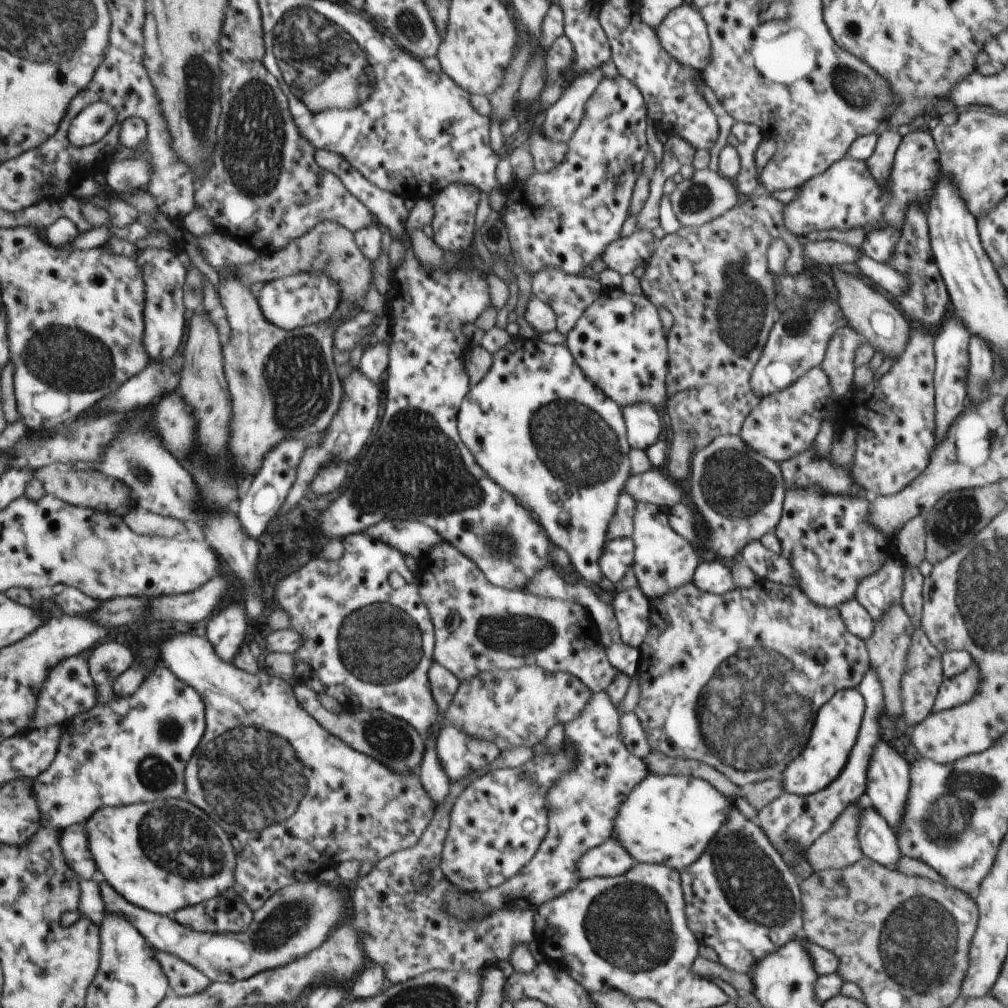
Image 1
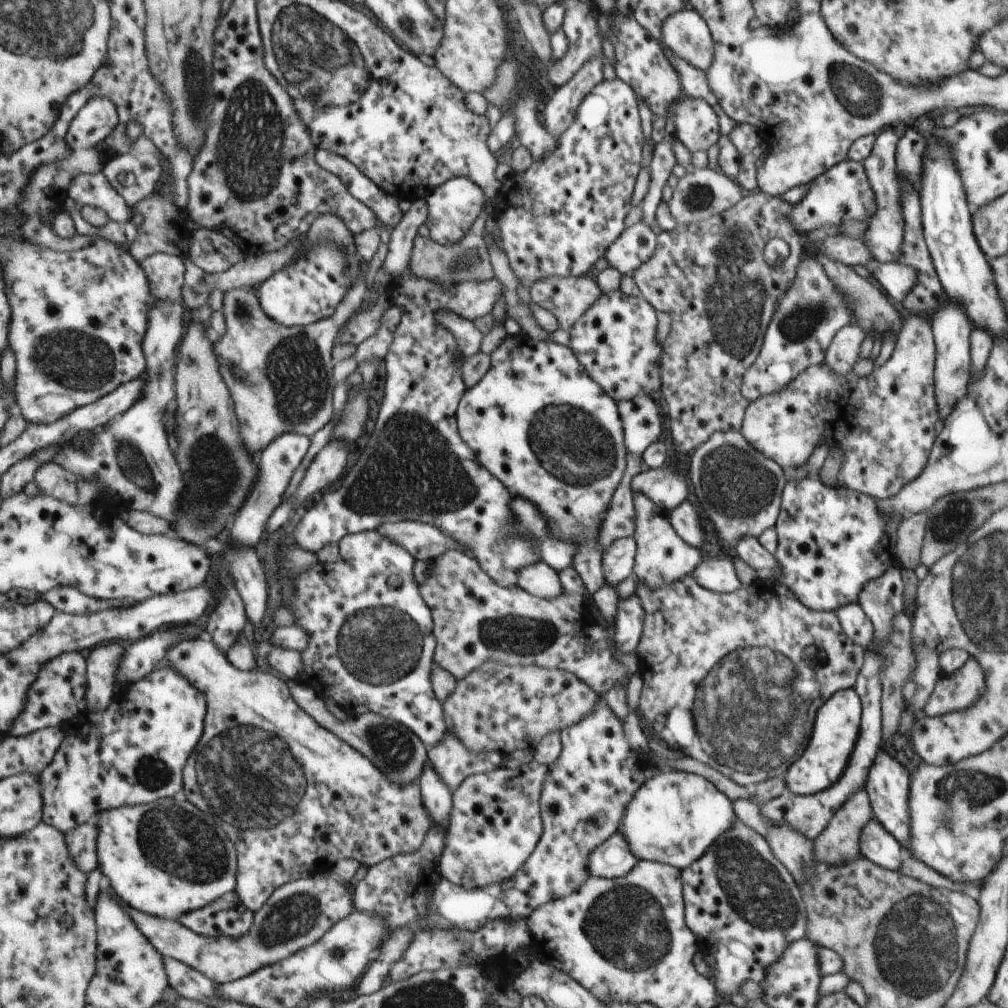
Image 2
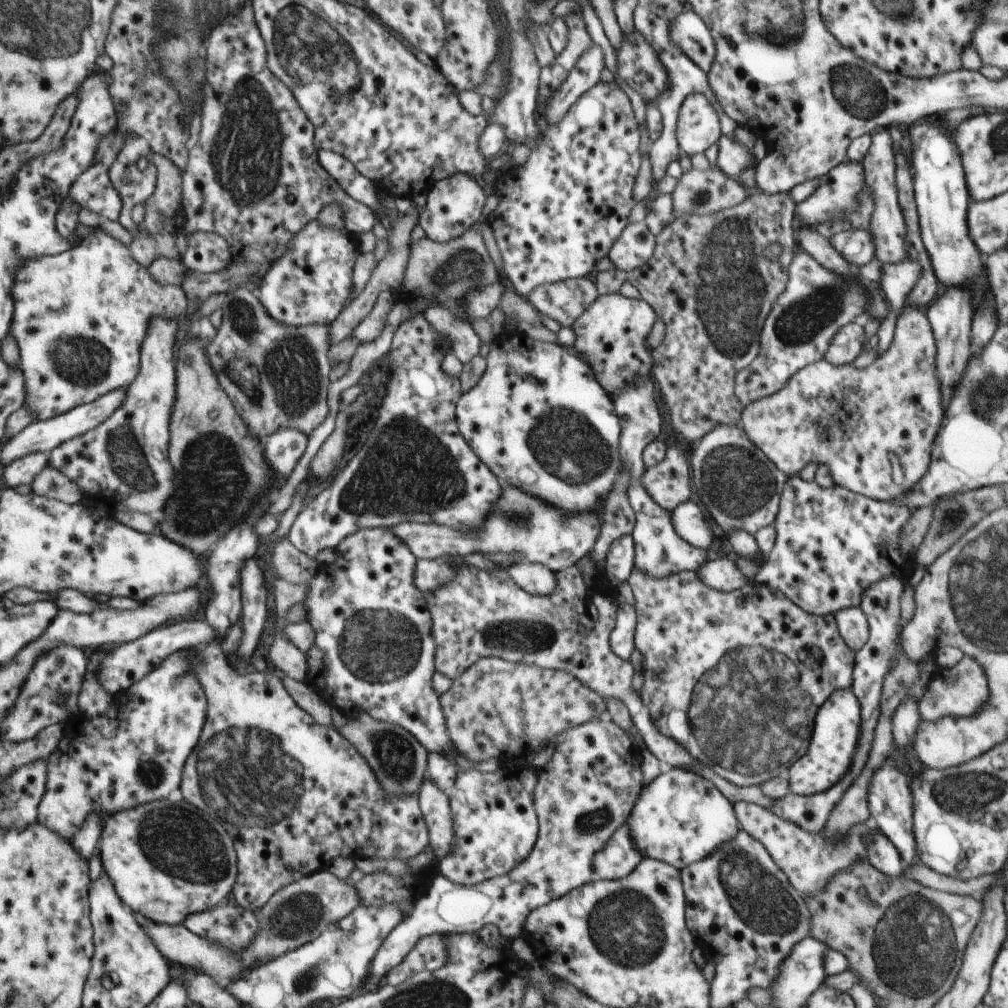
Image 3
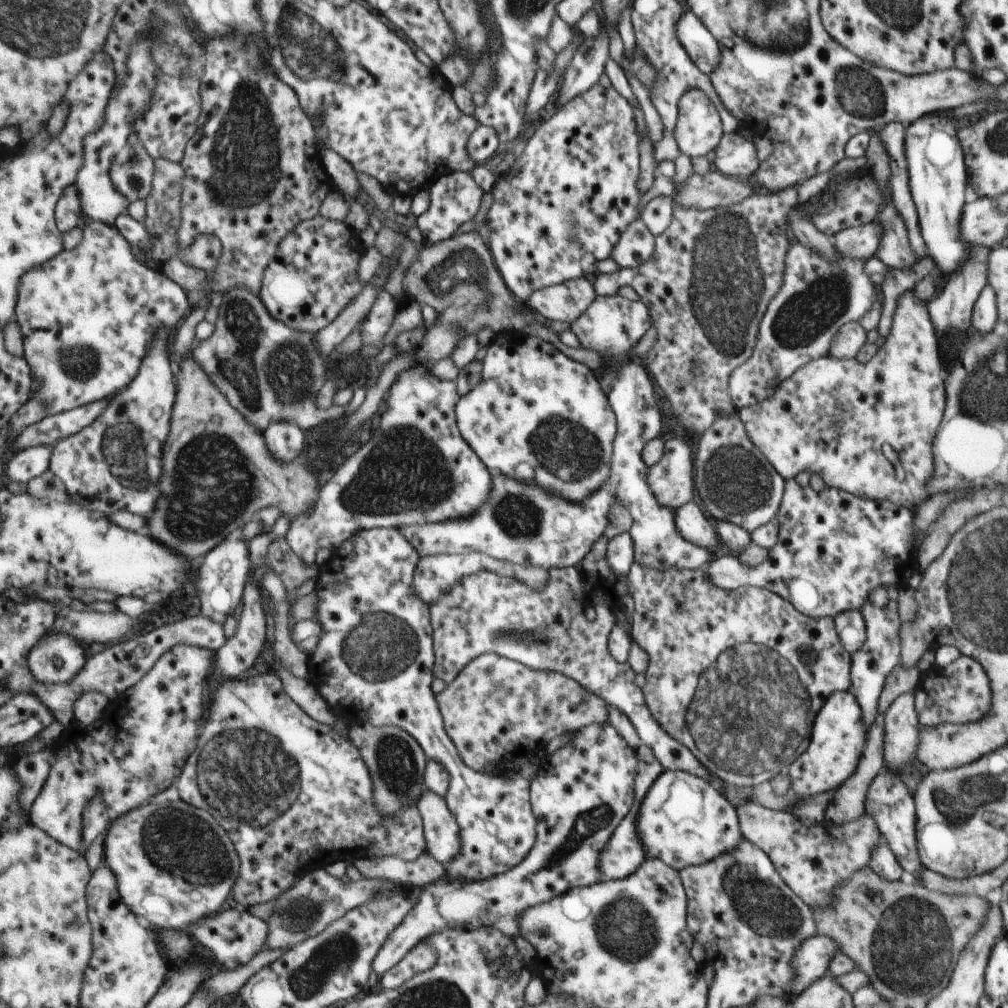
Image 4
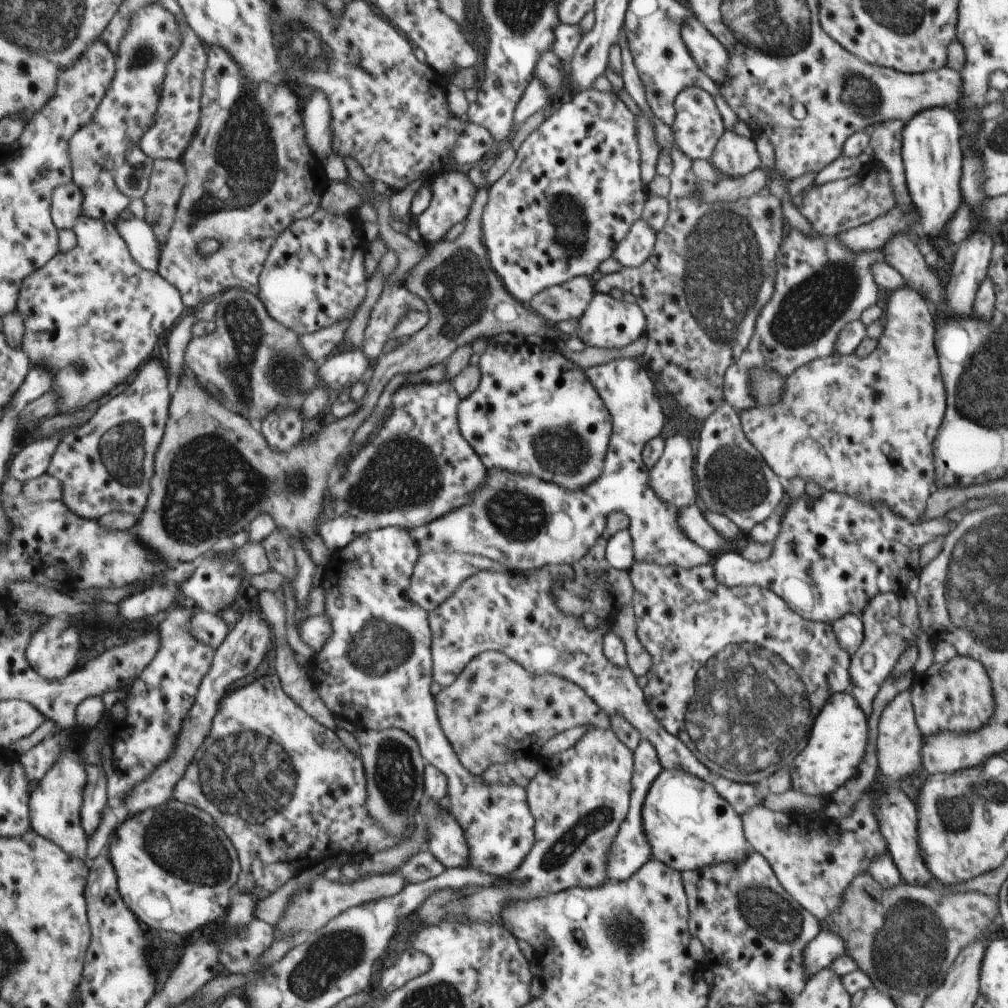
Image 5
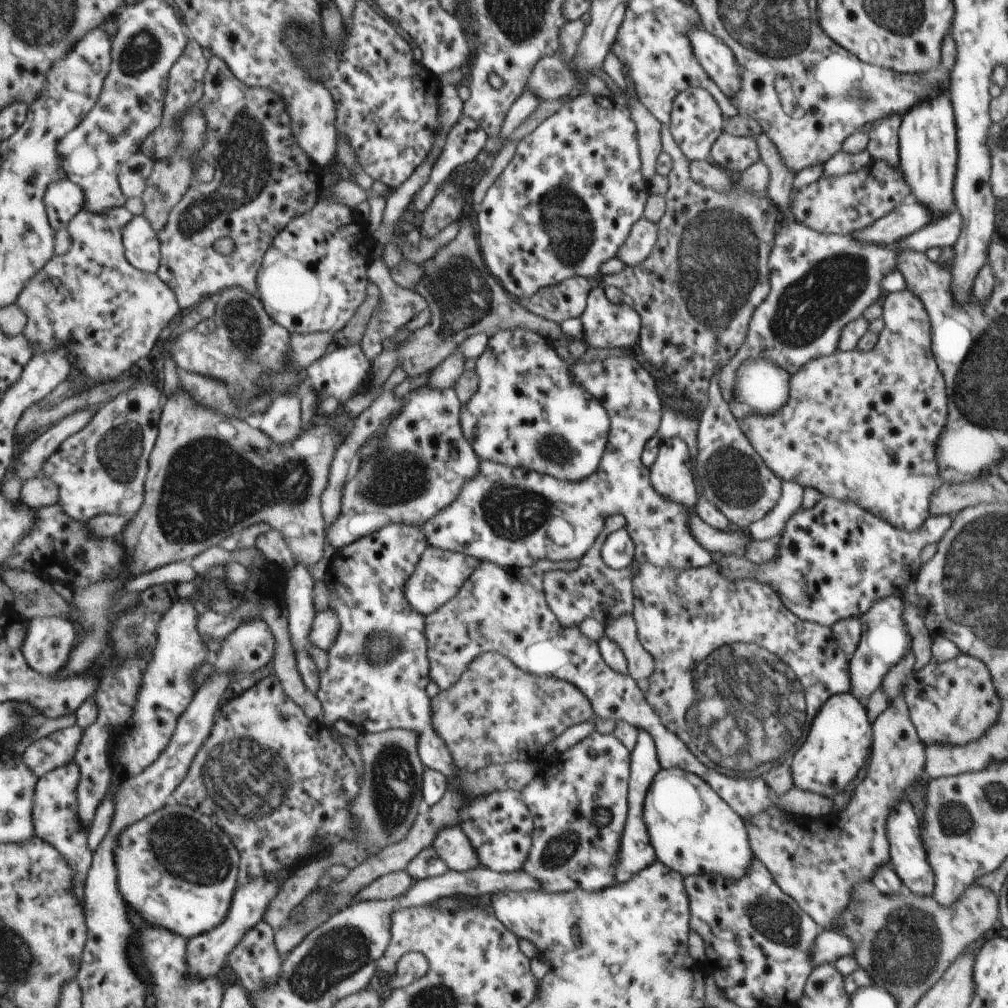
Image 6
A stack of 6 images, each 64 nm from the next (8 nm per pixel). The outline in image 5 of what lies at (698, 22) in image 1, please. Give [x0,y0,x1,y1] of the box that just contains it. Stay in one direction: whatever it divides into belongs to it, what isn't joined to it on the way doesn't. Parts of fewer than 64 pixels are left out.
[681,16,729,83]

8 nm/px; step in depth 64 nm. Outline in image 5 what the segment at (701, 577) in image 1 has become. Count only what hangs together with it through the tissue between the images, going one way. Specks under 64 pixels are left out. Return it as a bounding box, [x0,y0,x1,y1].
[713,491,953,623]

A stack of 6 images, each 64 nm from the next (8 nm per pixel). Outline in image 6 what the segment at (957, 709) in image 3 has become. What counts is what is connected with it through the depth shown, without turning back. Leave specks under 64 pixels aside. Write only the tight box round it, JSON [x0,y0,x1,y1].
[902,653,1001,746]

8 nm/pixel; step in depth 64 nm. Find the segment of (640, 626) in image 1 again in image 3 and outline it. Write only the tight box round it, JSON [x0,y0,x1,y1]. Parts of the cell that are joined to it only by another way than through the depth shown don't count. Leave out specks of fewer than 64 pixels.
[609,603,637,661]

